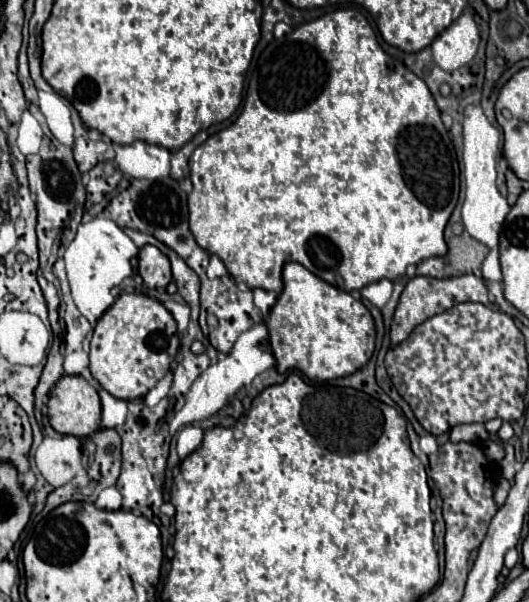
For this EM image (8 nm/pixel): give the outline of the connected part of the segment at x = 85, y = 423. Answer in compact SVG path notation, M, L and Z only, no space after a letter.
M62 376L50 390L48 400L48 420L52 428L60 434L70 436L90 436L100 428L100 398L94 386L90 386L80 376Z

